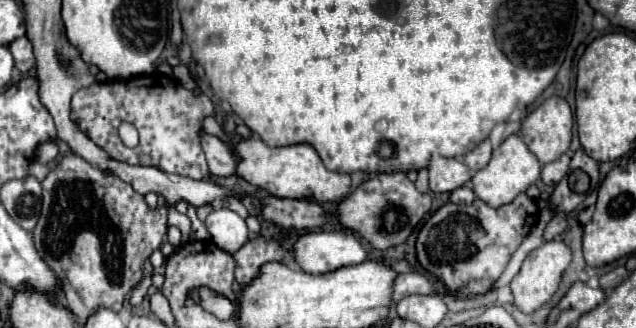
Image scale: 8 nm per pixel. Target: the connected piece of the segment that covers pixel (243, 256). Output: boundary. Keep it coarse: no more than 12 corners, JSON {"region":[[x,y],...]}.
{"region":[[249,240],[235,254],[235,282],[249,284],[261,264],[283,260],[277,240]]}

